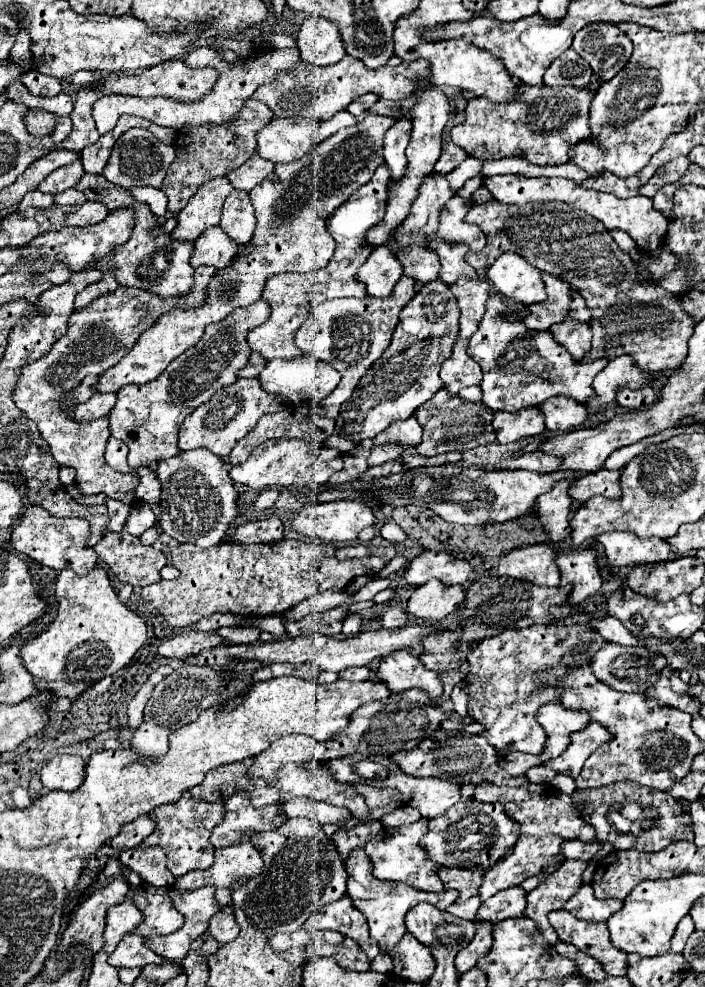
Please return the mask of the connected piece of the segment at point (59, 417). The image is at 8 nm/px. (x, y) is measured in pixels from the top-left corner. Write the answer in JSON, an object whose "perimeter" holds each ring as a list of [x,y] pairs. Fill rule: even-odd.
{"perimeter":[[[200,266],[194,270],[194,286],[188,296],[172,296],[164,300],[154,292],[144,292],[138,288],[118,286],[110,296],[100,296],[88,304],[84,310],[74,310],[68,320],[68,332],[52,344],[44,358],[34,360],[22,368],[22,374],[14,388],[16,406],[36,422],[40,436],[50,444],[50,452],[60,466],[72,466],[76,470],[76,484],[82,494],[104,492],[110,498],[134,504],[134,488],[138,486],[138,476],[110,472],[104,462],[104,446],[110,436],[108,422],[76,422],[68,412],[70,404],[62,402],[60,396],[72,392],[88,374],[100,376],[102,372],[116,366],[126,352],[136,344],[140,334],[148,330],[164,312],[170,308],[194,308],[204,302],[204,290],[216,270],[212,266]]]}

